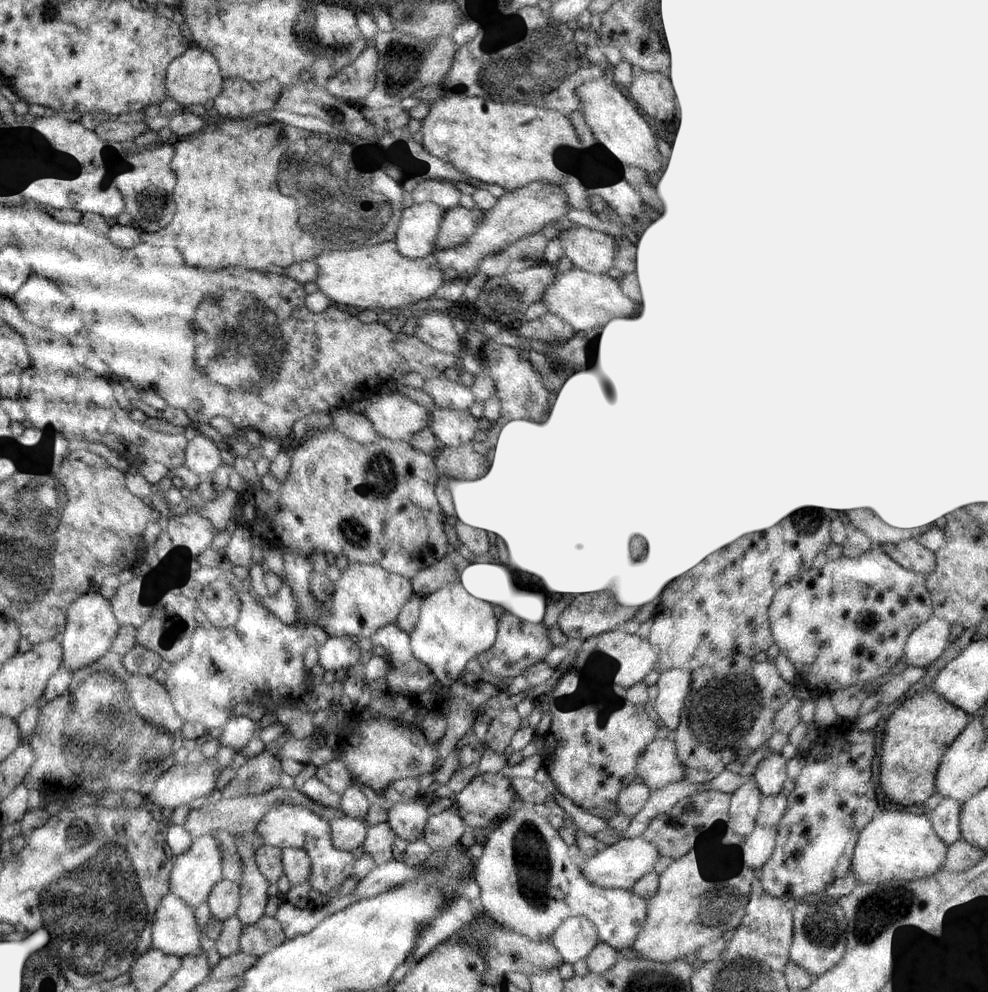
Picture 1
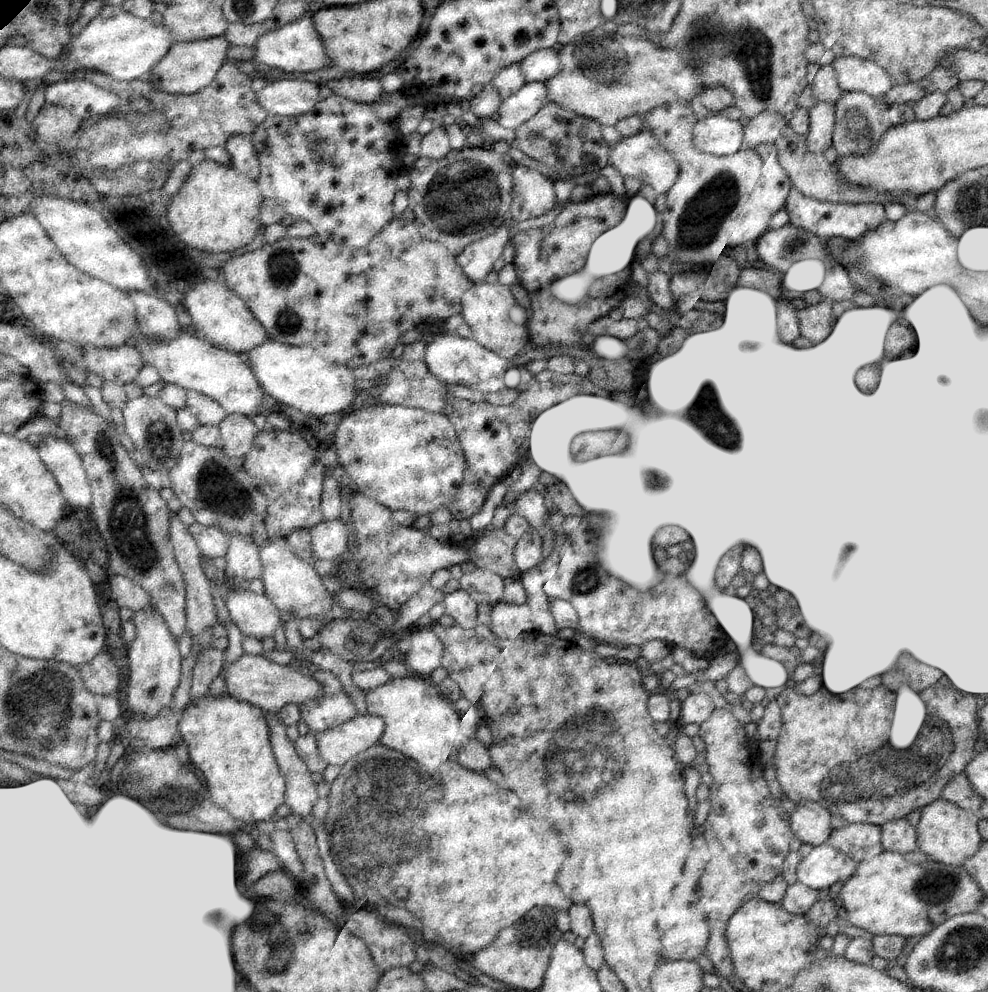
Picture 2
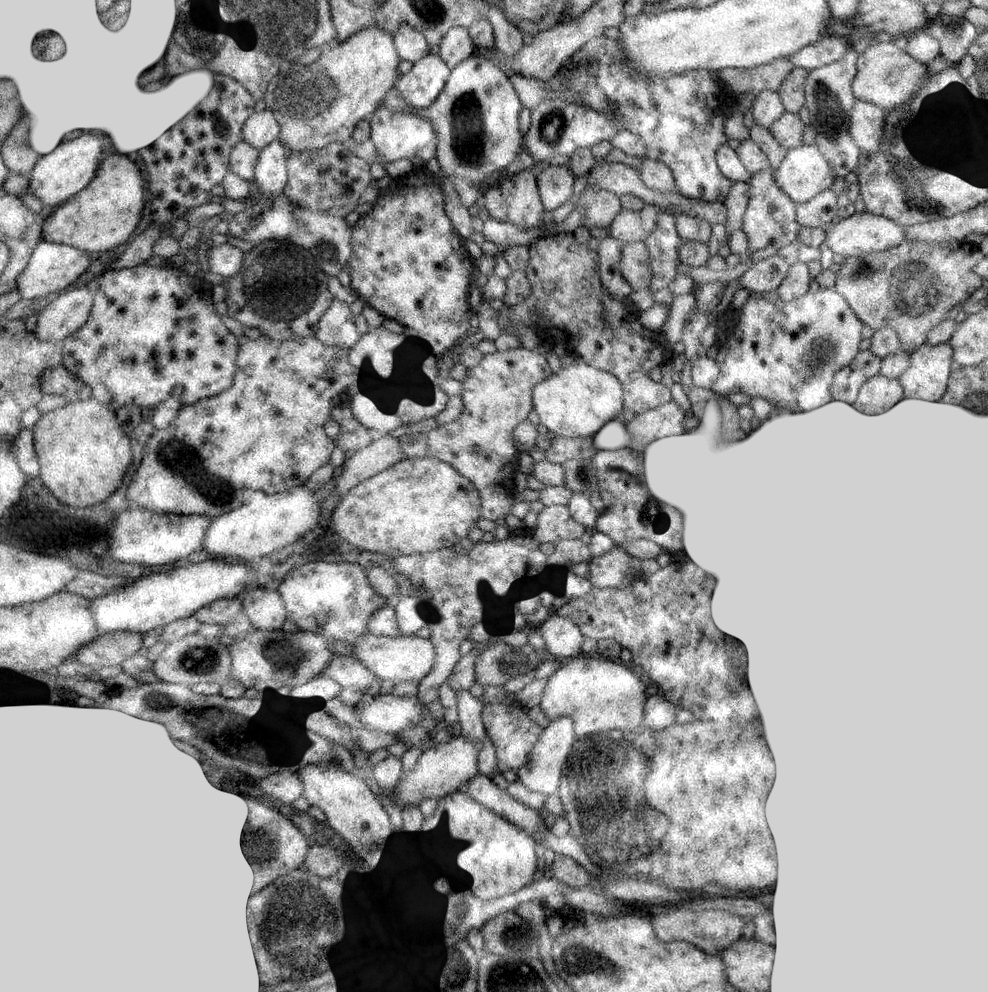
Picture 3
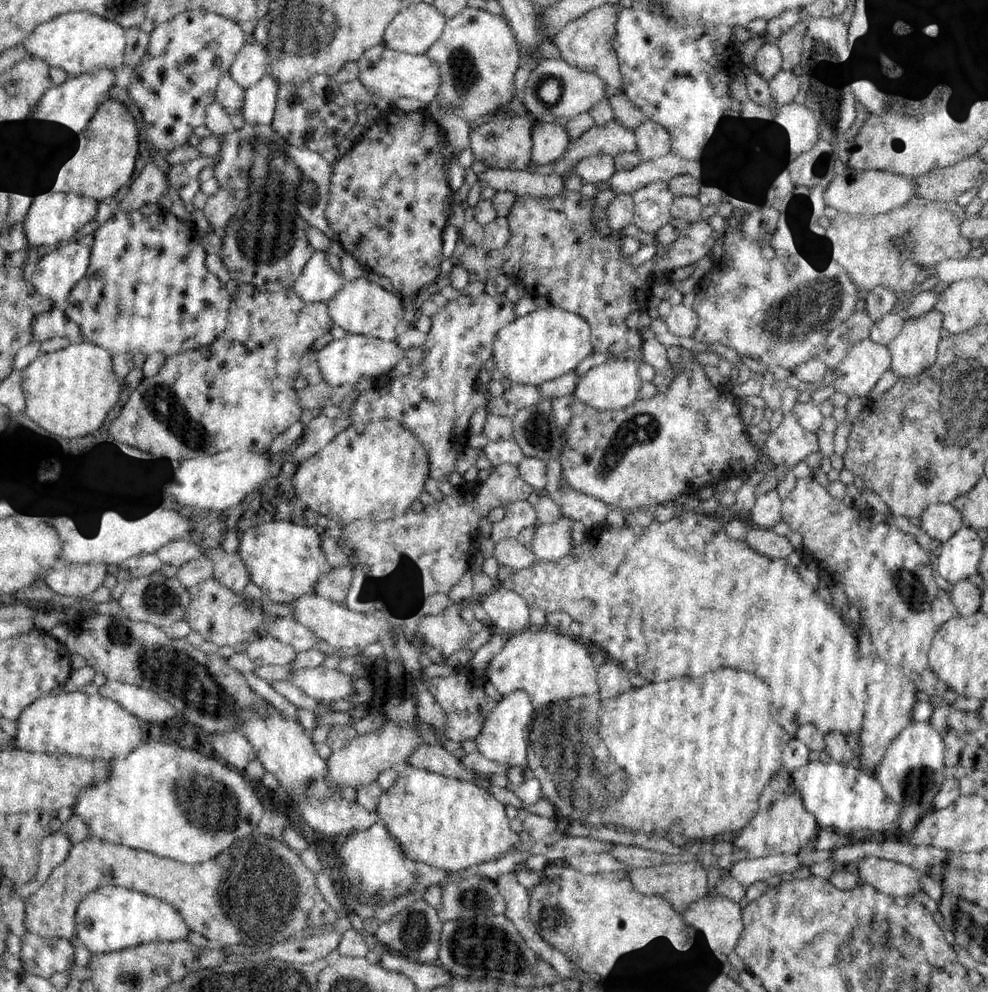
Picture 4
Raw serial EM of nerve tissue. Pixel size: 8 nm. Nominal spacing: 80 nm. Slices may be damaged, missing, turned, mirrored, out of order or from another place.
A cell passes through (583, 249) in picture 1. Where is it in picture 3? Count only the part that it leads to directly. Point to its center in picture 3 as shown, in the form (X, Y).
(392, 714)

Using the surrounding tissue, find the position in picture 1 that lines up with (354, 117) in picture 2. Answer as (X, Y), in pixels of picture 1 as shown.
(868, 674)

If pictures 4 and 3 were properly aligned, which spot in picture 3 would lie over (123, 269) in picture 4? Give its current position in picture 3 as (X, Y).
(126, 318)

